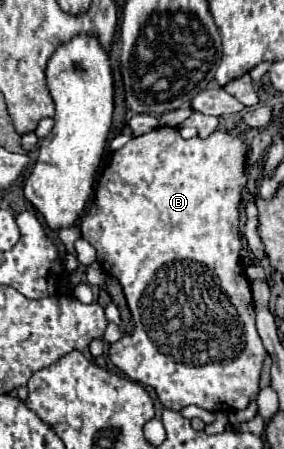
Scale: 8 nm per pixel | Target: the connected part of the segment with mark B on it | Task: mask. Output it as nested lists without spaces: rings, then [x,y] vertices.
[[[156,128],[148,134],[134,136],[126,146],[120,150],[112,152],[112,158],[108,166],[102,170],[102,176],[98,180],[96,196],[90,206],[90,210],[84,214],[80,220],[80,230],[82,238],[86,238],[98,252],[98,262],[100,266],[118,278],[124,296],[128,300],[128,308],[132,312],[134,320],[134,332],[130,336],[122,336],[116,344],[110,346],[108,360],[112,366],[122,370],[128,378],[142,382],[144,386],[150,386],[156,394],[158,400],[170,408],[170,410],[182,410],[184,406],[196,404],[208,412],[232,412],[232,410],[244,410],[252,400],[258,398],[258,380],[260,380],[260,370],[266,358],[266,350],[262,346],[262,340],[256,332],[254,326],[254,304],[252,304],[252,290],[250,282],[240,266],[240,250],[242,250],[242,236],[238,230],[240,224],[240,202],[242,202],[242,192],[248,182],[248,170],[246,170],[246,156],[248,156],[248,144],[232,136],[228,132],[212,132],[208,138],[190,138],[184,140],[176,128]]]

